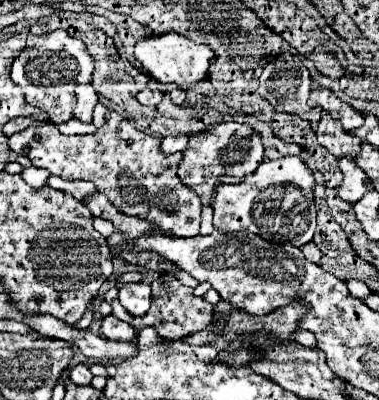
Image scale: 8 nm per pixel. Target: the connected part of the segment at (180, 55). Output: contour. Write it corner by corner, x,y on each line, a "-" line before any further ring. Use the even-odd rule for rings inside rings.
166,33
166,35
152,35
144,37
134,47
136,59
142,63
142,67
160,83
176,83
182,91
188,91
194,87
194,83
208,77
208,67
214,57
212,49
208,45
198,45
178,33

